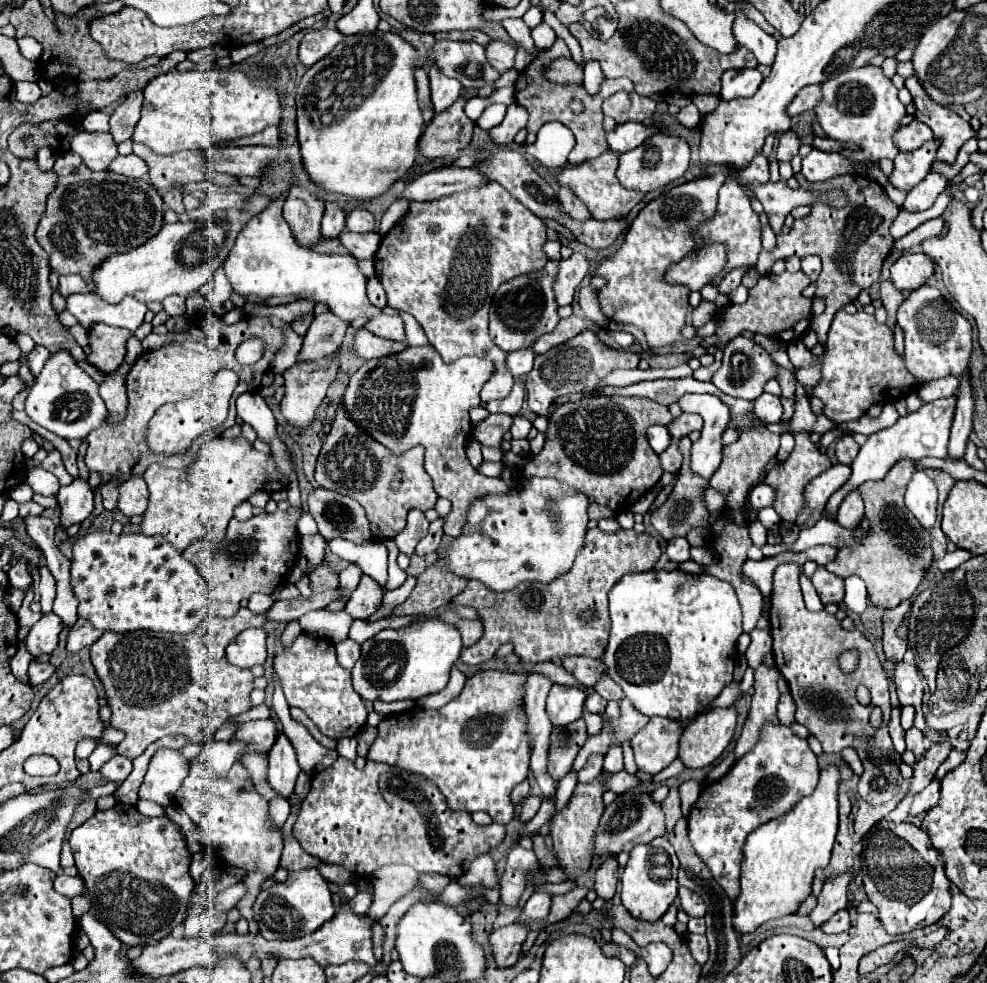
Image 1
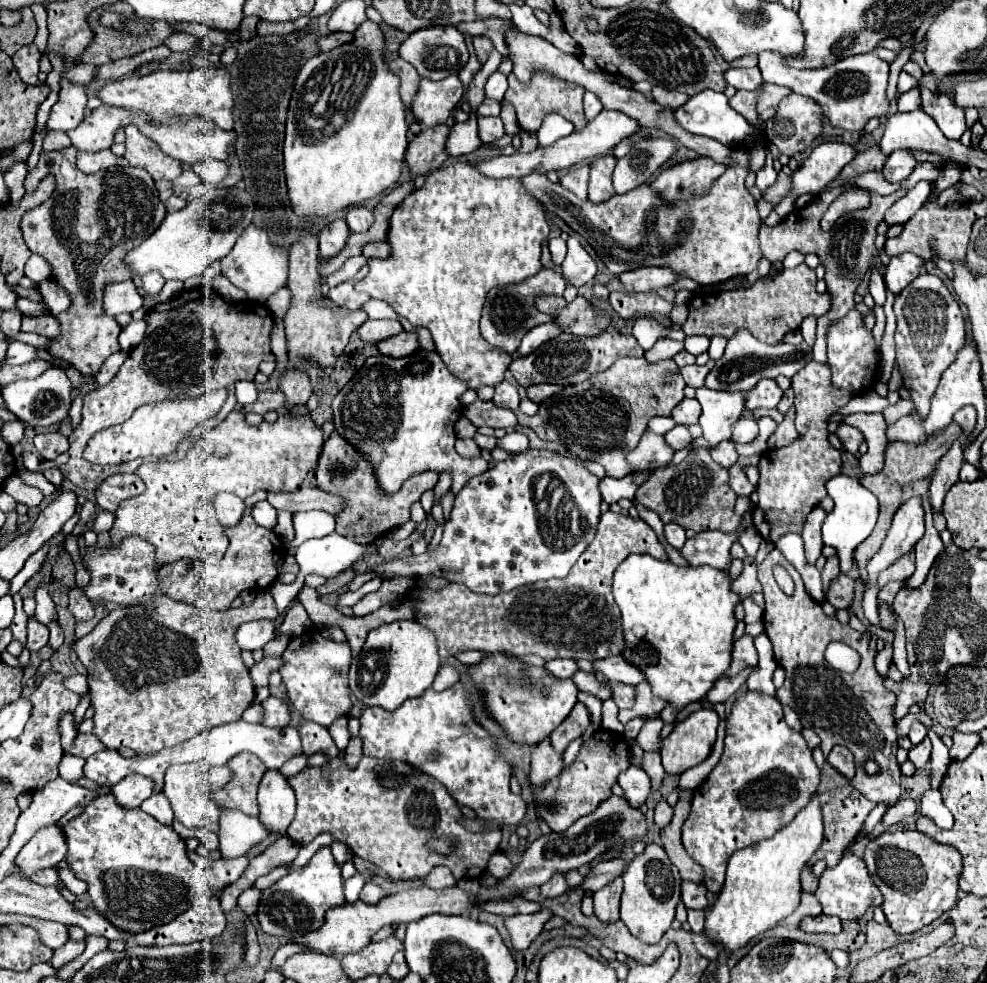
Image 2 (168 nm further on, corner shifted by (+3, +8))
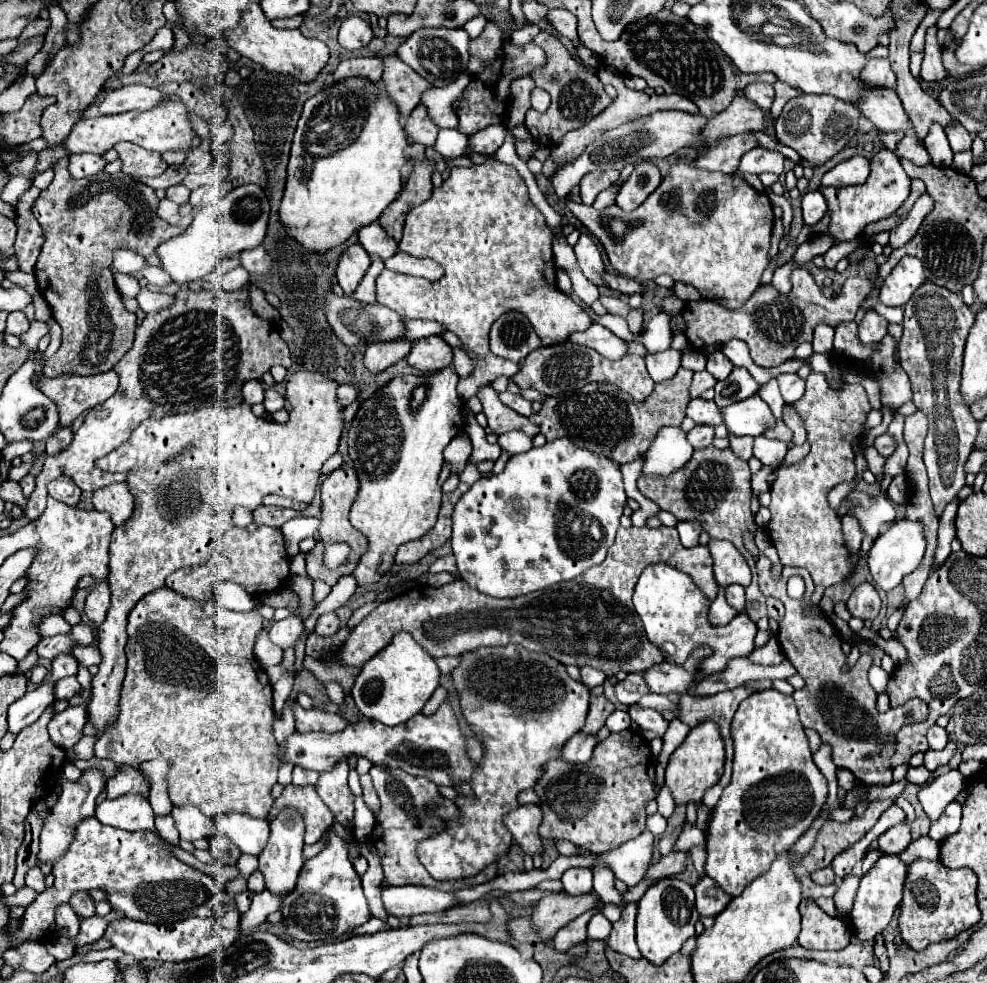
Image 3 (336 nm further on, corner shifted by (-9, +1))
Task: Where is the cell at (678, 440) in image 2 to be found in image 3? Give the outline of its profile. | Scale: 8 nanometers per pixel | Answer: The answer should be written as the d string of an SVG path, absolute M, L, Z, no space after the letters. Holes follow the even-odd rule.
M696 425L688 435L688 443L694 447L694 449L704 449L712 443L712 437L714 437L714 429L708 429L708 425Z

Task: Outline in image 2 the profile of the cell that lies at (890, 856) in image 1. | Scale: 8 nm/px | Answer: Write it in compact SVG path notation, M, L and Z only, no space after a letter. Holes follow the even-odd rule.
M892 828L882 836L870 838L864 862L884 896L882 910L888 924L898 934L914 934L938 920L944 912L956 908L962 856L952 846L936 844L918 830Z

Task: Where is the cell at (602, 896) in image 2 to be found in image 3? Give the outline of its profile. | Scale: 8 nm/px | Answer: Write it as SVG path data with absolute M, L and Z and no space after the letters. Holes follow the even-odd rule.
M636 903L624 905L620 919L616 923L612 923L608 945L624 955L640 957L636 939L634 939L634 919L636 919Z

